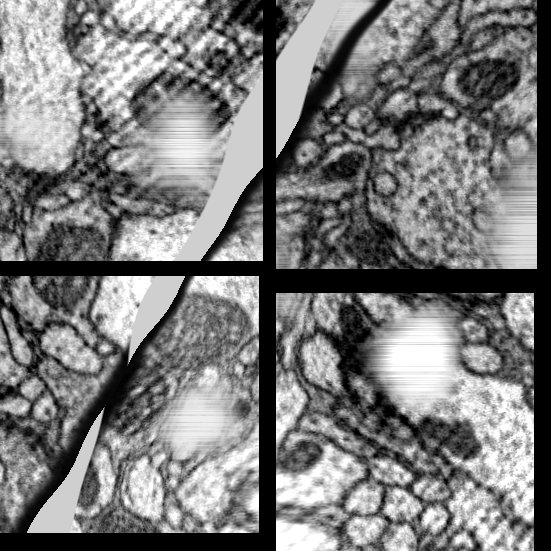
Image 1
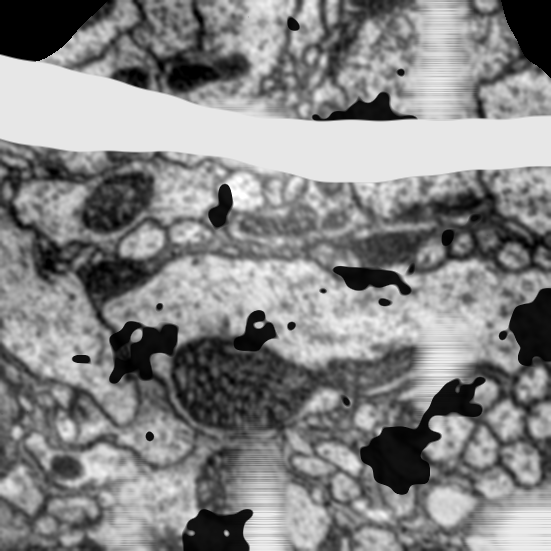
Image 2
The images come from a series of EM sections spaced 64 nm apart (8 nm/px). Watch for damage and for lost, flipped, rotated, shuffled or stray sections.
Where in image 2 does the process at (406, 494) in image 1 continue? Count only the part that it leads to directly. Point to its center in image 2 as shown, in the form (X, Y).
(508, 419)

